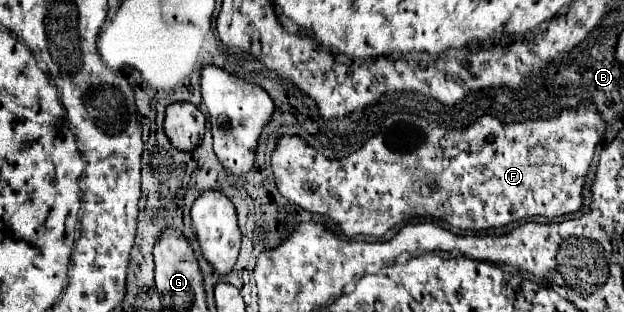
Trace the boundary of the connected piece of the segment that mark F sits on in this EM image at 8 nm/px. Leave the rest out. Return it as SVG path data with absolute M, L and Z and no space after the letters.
M590 100L580 102L580 106L576 110L562 110L552 118L538 118L538 120L526 120L526 122L516 122L516 124L502 124L498 118L492 115L484 115L470 124L464 130L451 129L449 126L440 124L440 122L430 122L424 120L420 116L412 116L412 118L402 118L402 116L392 116L388 122L384 122L382 130L372 136L370 140L366 140L366 144L362 148L358 148L356 152L344 156L344 158L326 158L324 154L316 152L312 146L306 144L306 140L302 140L300 136L280 136L276 150L272 152L272 172L274 172L274 180L278 186L278 192L288 198L290 202L298 204L304 210L310 212L318 212L322 216L330 216L340 230L348 236L384 236L392 226L406 222L406 220L444 220L454 228L462 228L462 230L488 230L488 228L502 228L510 222L518 222L522 218L528 216L546 216L546 218L560 218L564 214L574 214L582 208L582 188L592 164L592 156L594 150L598 146L598 142L604 138L606 132L606 122L600 118L596 104Z

